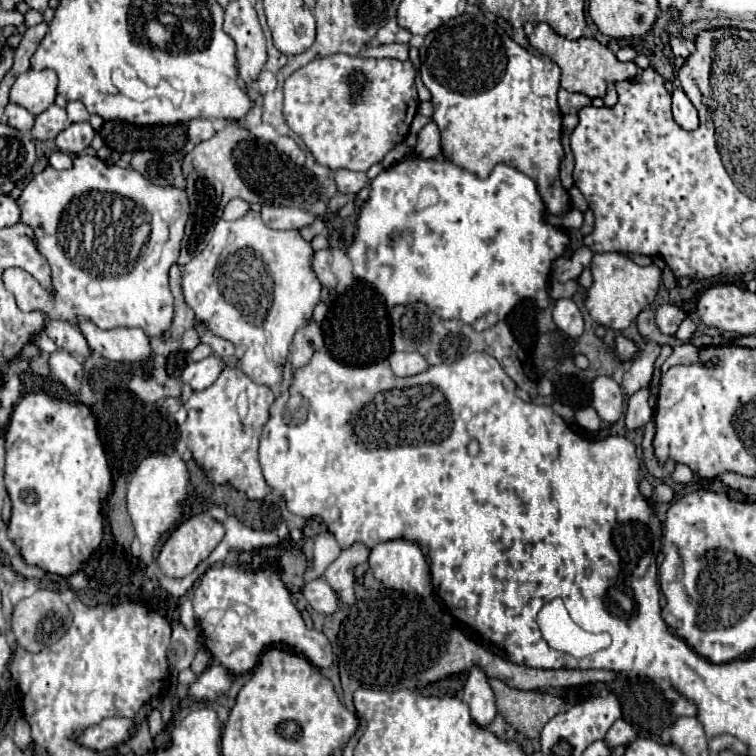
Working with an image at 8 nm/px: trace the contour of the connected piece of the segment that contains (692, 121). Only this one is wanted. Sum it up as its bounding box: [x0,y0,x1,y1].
[672,86,698,130]

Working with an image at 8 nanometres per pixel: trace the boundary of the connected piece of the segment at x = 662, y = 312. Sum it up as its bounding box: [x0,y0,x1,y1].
[656,304,686,334]

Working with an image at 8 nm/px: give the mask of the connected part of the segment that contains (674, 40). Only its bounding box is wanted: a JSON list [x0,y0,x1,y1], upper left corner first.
[670,36,690,58]

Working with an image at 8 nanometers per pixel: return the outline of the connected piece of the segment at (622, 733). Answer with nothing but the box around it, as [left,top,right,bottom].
[604,720,638,748]

